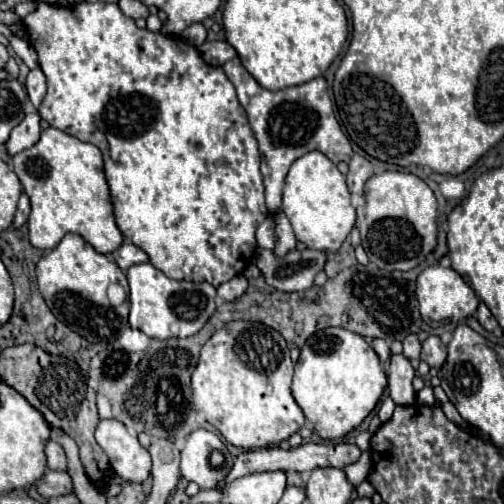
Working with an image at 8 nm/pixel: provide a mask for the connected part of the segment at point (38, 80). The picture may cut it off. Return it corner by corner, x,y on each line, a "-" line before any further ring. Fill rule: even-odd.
39,67
33,69
33,71
29,71
25,89
27,89
27,95
29,95
31,103
33,103
35,107
39,107
41,101
43,101
43,97
45,97
45,91
47,91
47,89
45,89
45,75
43,75
43,71
41,71

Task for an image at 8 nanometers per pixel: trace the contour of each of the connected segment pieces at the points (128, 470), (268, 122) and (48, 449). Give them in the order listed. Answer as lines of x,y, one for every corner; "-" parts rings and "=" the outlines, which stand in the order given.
109,419
101,421
95,439
109,457
113,471
129,483
143,483
151,475
151,455
141,443
137,435
131,435
123,423
=
235,57
223,65
225,75
237,89
239,103
243,105
249,125
255,133
255,139
259,143
261,151
261,175
265,181
265,201
267,207
281,207
281,191
285,175
293,161
303,157
309,151
321,151
329,161
349,163
351,159
351,145
347,137
343,135
335,115
333,105
327,93
327,81
323,77
317,77
309,83
287,87
281,91
269,91
263,89
249,71
241,65
241,61
=
49,441
45,445
45,455
47,455
47,467
55,469
55,471
65,471
65,451
59,443

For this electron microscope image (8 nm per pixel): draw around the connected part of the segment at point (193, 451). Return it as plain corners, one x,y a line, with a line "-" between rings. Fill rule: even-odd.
195,429
181,451
181,471
185,479
191,479
199,483
201,489
215,489
215,483
231,469
233,457
227,451
225,443
207,429
-
213,451
221,451
225,455
225,463
221,467
213,467
209,463
209,457

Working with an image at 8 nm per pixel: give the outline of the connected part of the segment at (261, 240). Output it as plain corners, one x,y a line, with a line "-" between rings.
265,219
259,227
257,227
257,245
261,249
273,249
275,247
275,231
273,231
273,221

